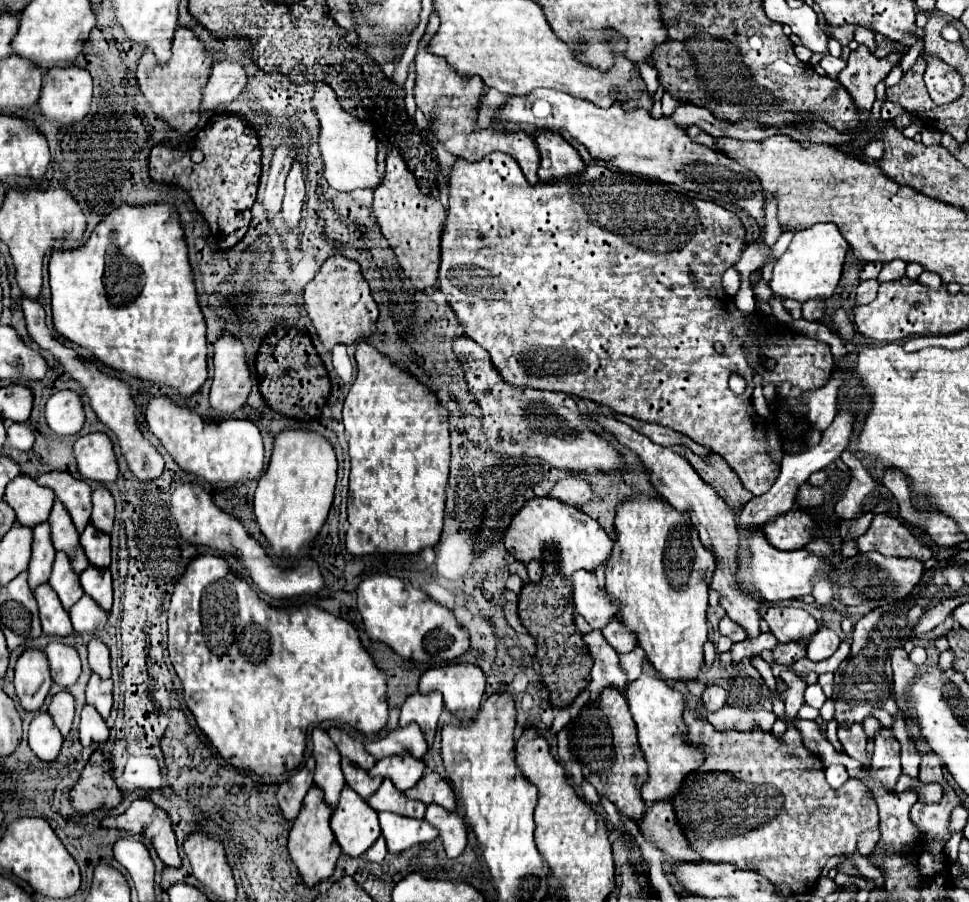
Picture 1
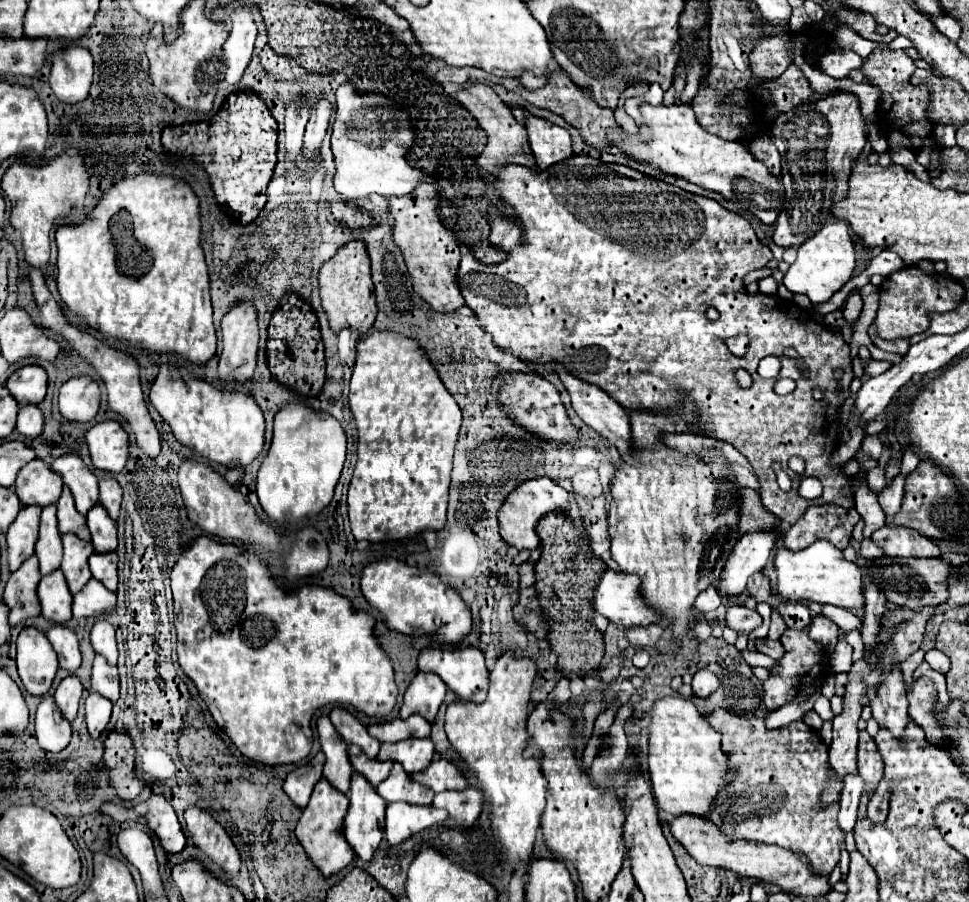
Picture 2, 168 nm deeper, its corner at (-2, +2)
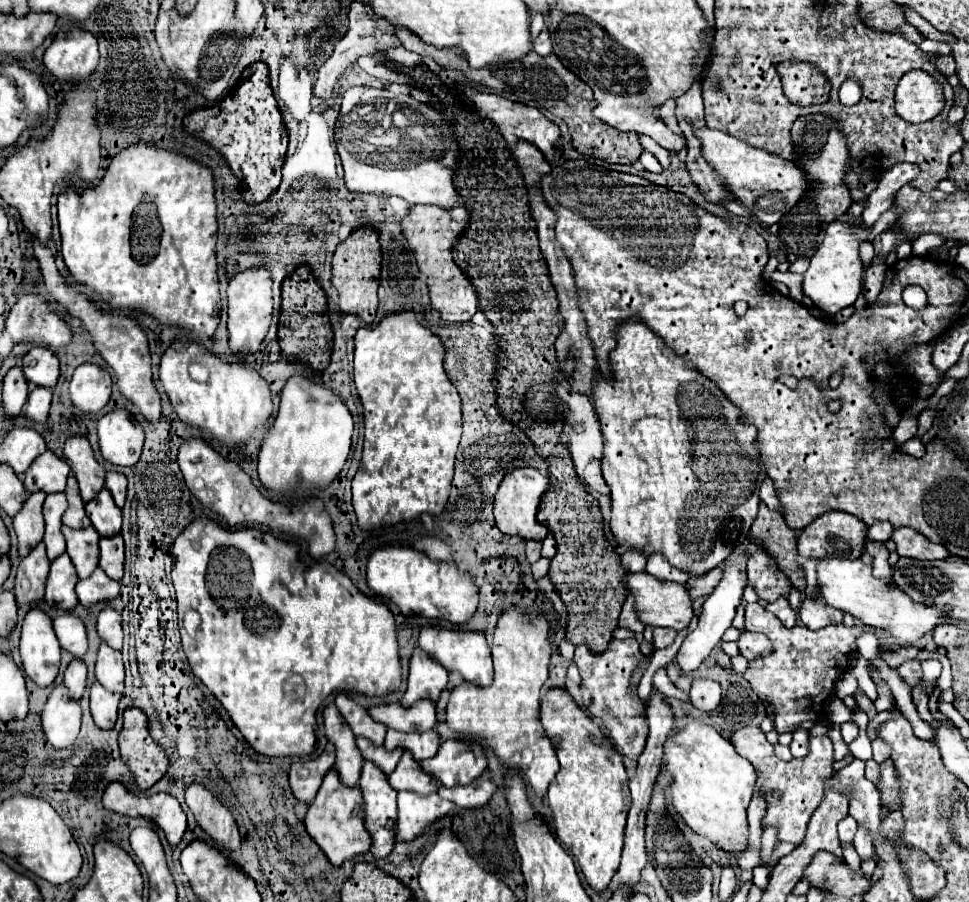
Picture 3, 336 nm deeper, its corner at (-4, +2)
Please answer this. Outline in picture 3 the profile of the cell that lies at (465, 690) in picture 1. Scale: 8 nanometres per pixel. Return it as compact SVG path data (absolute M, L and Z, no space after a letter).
M422 627L420 649L424 649L428 655L432 655L448 671L458 671L464 677L464 681L470 681L470 683L476 683L482 687L492 683L492 677L494 677L492 655L490 655L486 637L480 631L454 631L454 629L440 629L440 627Z

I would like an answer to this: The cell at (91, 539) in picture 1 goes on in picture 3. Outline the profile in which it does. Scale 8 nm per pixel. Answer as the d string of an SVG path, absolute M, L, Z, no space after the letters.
M104 487L92 501L86 503L86 515L102 537L112 537L120 533L122 509L116 507L110 491Z

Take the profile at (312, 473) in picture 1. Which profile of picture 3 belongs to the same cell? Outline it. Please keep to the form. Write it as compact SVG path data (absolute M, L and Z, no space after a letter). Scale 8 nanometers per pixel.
M292 375L282 389L276 421L266 431L260 445L258 477L262 485L274 491L292 491L292 487L314 491L328 487L346 463L352 427L350 409L332 389L308 377Z

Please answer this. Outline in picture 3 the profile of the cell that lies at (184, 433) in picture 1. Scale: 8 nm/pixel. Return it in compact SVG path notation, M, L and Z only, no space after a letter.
M176 339L172 345L164 351L160 361L160 381L164 385L164 391L170 397L172 407L176 409L178 417L194 427L208 429L214 437L232 443L246 441L260 425L264 425L272 413L272 393L266 383L266 379L252 367L248 367L244 361L224 361L216 353L208 351L202 345L190 343L188 339Z

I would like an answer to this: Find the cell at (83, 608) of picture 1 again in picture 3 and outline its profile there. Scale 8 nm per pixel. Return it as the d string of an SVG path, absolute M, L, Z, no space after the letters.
M98 567L90 577L80 579L76 585L78 599L84 607L100 603L100 601L108 601L108 599L116 597L118 591L120 591L120 583L110 579L108 575L104 575L102 567Z

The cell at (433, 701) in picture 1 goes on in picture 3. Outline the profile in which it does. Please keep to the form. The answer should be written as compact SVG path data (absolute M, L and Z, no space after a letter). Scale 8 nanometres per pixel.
M416 647L410 657L408 689L402 697L402 705L410 707L418 699L436 701L440 691L446 687L446 683L448 683L448 671L438 661L434 661L428 653Z

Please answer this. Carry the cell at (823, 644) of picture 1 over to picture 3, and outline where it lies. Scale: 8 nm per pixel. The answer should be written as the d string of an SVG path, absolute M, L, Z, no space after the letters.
M816 589L814 599L804 599L800 605L800 619L808 629L822 629L832 623L842 623L842 611L826 605L820 597L820 589Z

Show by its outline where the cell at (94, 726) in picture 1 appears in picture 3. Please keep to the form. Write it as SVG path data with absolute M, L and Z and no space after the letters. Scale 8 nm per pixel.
M98 681L90 689L90 709L96 725L100 729L112 729L118 717L118 703L120 703L120 693L112 693L104 689Z

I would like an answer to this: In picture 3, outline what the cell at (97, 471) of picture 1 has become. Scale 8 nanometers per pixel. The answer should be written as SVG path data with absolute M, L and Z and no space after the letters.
M114 409L98 421L98 437L102 457L120 467L138 463L144 431L126 409Z

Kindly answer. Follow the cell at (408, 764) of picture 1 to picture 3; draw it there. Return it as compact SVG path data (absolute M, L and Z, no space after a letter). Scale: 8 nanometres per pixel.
M388 729L384 747L386 749L396 749L396 747L408 749L408 751L412 751L416 761L422 761L422 759L430 759L432 755L438 753L438 749L440 749L440 735L438 735L436 729L430 729L430 731L410 731L410 733Z

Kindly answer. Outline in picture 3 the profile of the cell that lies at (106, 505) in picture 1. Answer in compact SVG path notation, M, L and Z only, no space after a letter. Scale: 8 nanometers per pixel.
M108 471L106 473L106 487L110 489L116 505L124 507L124 501L126 501L126 477L124 477L124 473Z

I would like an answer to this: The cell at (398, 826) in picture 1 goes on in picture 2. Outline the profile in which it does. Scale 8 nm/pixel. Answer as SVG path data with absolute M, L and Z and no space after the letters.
M388 803L384 833L390 845L400 845L410 835L416 835L432 825L440 825L446 817L446 811L438 811L432 805L414 807L410 803Z

